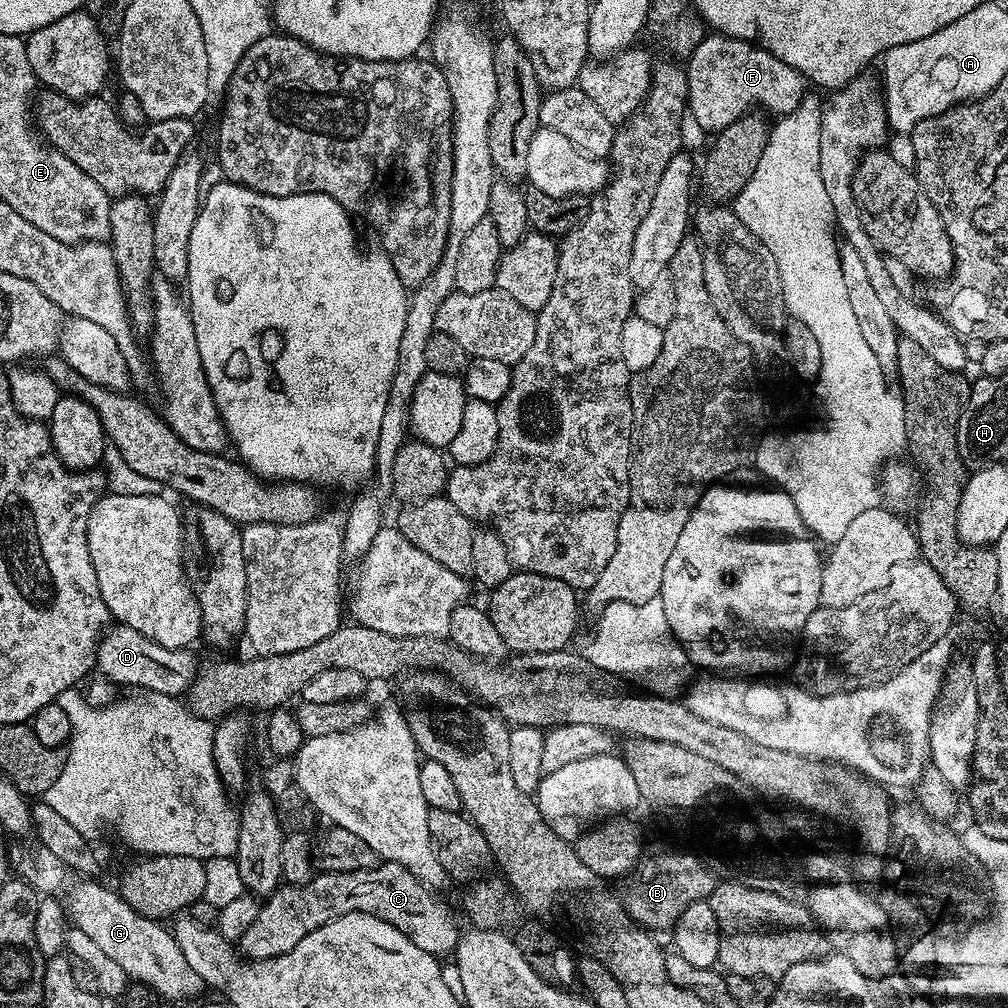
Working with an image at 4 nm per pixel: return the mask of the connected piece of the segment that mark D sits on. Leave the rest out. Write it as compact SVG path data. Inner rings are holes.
M117 623L100 637L100 645L96 651L96 668L99 675L107 678L113 685L125 684L126 687L132 688L128 690L144 688L145 693L157 692L180 698L196 680L198 663L196 664L194 653L192 650L158 646L158 642L138 634L138 630L130 630L130 626Z

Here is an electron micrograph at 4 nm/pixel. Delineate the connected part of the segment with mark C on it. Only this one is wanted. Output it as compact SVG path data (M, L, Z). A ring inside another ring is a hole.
M383 861L371 868L370 871L346 871L346 872L323 872L315 875L308 883L302 887L284 884L277 888L272 895L265 899L259 907L259 912L250 928L244 932L238 941L239 951L249 959L265 960L266 958L277 957L278 954L289 953L290 950L298 946L307 934L314 930L328 925L336 918L345 914L364 913L373 914L376 918L388 922L396 930L402 931L416 946L421 947L435 956L455 953L456 944L462 935L461 929L456 929L456 920L452 917L452 912L447 904L440 900L433 889L421 882L414 874L410 874L408 868L397 863Z

